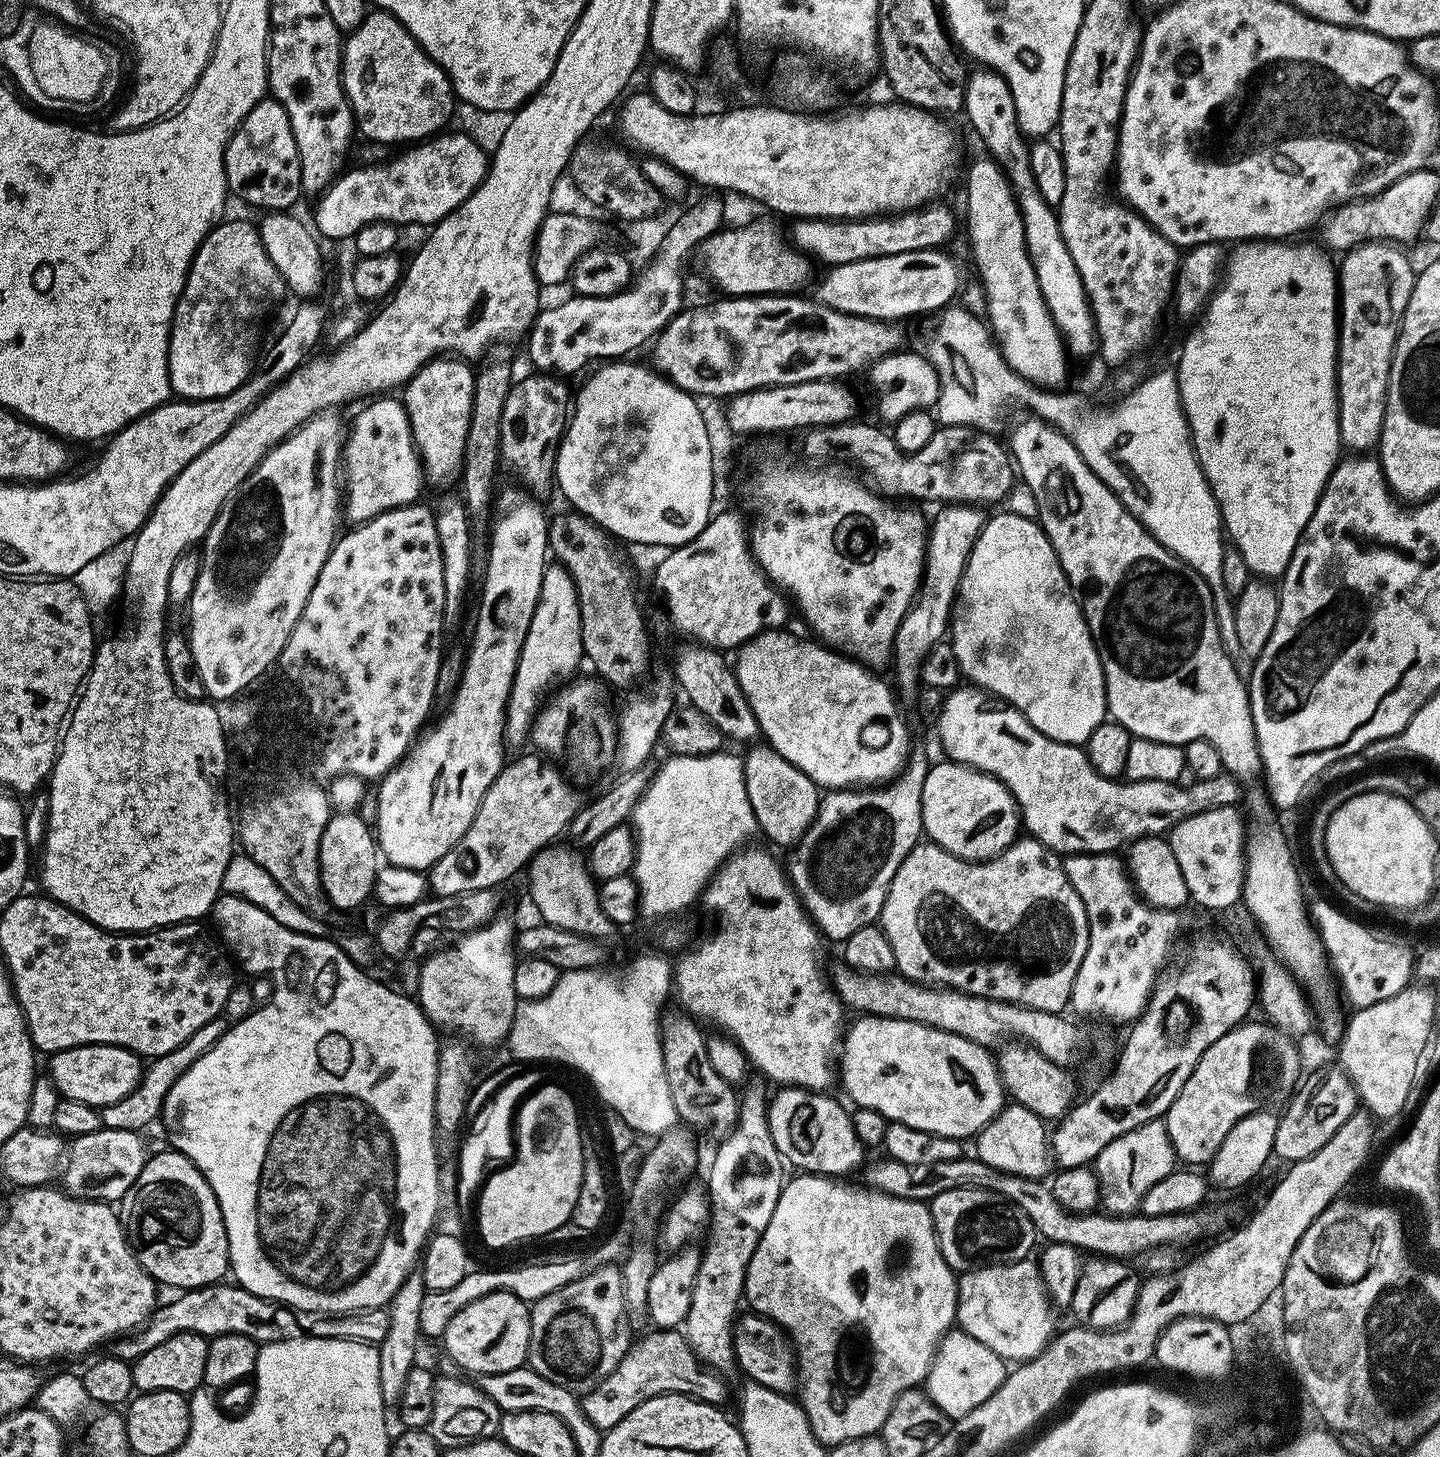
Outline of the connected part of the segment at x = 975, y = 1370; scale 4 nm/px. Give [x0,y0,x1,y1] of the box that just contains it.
[926,1330,1009,1421]

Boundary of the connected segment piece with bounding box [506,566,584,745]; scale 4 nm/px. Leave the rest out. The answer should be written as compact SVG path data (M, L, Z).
M548 566L544 569L538 606L534 606L534 618L530 618L530 630L526 630L526 642L518 658L506 717L506 740L509 745L520 744L529 739L532 722L545 699L544 691L559 676L571 677L571 672L579 666L580 660L582 664L584 643L580 633L580 595L576 592L576 584L568 569L563 566L555 567Z

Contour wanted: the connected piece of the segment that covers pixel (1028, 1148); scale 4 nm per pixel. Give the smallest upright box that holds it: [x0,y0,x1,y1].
[974,1102,1053,1181]

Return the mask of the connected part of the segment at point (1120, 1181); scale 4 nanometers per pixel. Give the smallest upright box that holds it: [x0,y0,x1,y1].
[1094,1119,1177,1216]

